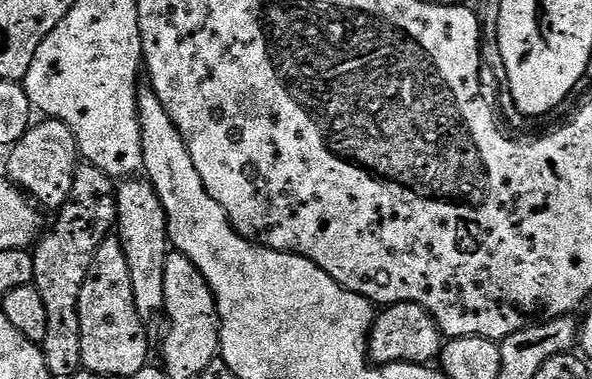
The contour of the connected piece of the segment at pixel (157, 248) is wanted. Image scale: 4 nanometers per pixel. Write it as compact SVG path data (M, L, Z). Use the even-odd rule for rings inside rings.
M127 177L117 184L118 221L117 238L122 241L124 255L128 261L128 277L132 277L132 293L136 309L144 321L162 319L166 301L164 299L164 265L172 250L170 234L166 228L164 205L145 177Z

